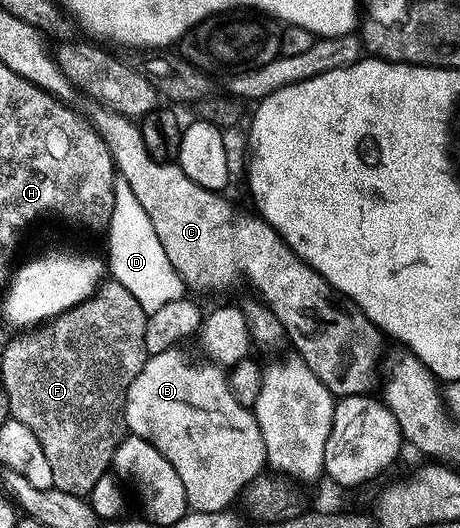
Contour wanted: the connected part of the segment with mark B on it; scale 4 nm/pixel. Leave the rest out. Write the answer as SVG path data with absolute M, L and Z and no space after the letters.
M180 349L158 353L157 355L149 355L148 360L142 365L142 369L138 373L138 377L134 377L134 381L130 385L130 389L126 393L126 405L124 406L124 422L127 430L131 434L144 438L152 443L156 449L178 473L179 478L183 482L183 488L186 489L186 497L188 498L189 508L193 511L226 511L233 506L232 502L241 498L242 492L246 484L254 481L256 475L261 474L265 470L266 460L264 458L264 442L262 441L262 433L260 426L256 420L255 414L249 408L243 407L235 400L234 393L228 384L228 375L225 368L207 361L199 361L200 363L188 363L186 356L180 352Z

